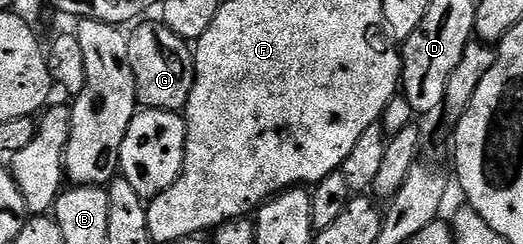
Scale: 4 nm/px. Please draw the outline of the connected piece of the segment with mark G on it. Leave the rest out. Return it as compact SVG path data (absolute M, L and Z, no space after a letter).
M162 20L147 21L140 21L127 39L129 68L133 68L138 101L152 110L182 111L189 100L195 79L192 47L188 39L177 36L177 32L173 32Z

